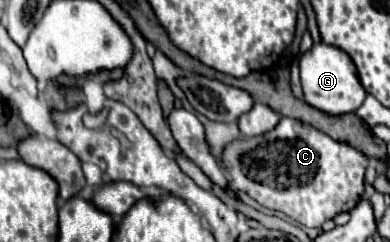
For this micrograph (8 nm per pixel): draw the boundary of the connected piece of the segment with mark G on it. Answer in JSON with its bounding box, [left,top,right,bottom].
[300,43,366,115]

